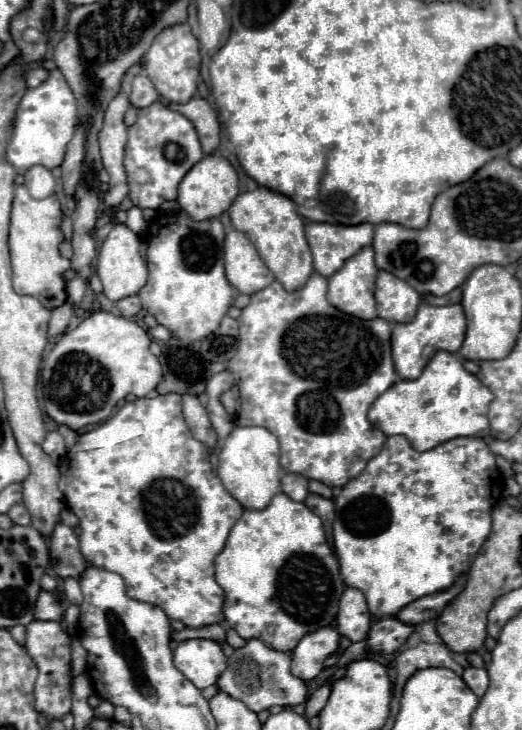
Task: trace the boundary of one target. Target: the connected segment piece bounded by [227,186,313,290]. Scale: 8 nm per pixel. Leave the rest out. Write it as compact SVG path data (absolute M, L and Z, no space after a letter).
M259 186L257 190L239 194L227 212L231 218L231 226L243 232L253 242L267 268L285 286L285 290L297 290L307 282L313 272L313 258L305 240L303 218L297 214L297 206L291 198Z

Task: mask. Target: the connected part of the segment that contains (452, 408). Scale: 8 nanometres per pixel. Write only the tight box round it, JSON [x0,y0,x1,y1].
[369,350,493,452]

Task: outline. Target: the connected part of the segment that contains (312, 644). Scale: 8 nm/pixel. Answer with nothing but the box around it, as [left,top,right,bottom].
[291,626,339,680]

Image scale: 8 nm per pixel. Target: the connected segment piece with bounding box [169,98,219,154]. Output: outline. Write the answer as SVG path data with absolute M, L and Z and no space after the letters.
M191 98L187 104L169 104L169 106L193 122L205 154L211 154L217 150L219 122L217 122L215 110L209 106L209 102L205 98Z

